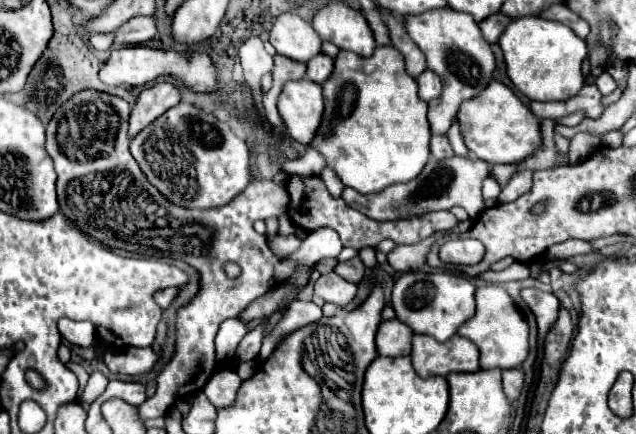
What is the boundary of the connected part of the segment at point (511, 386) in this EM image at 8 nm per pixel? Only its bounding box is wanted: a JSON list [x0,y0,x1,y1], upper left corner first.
[503,368,523,402]

